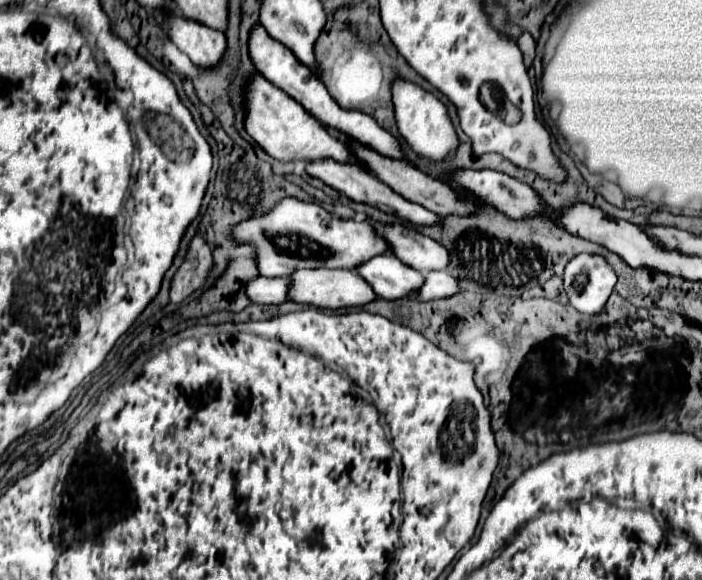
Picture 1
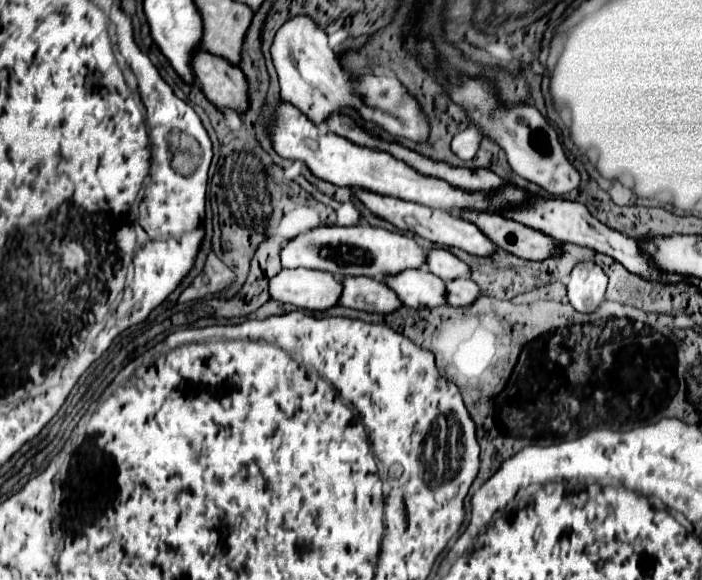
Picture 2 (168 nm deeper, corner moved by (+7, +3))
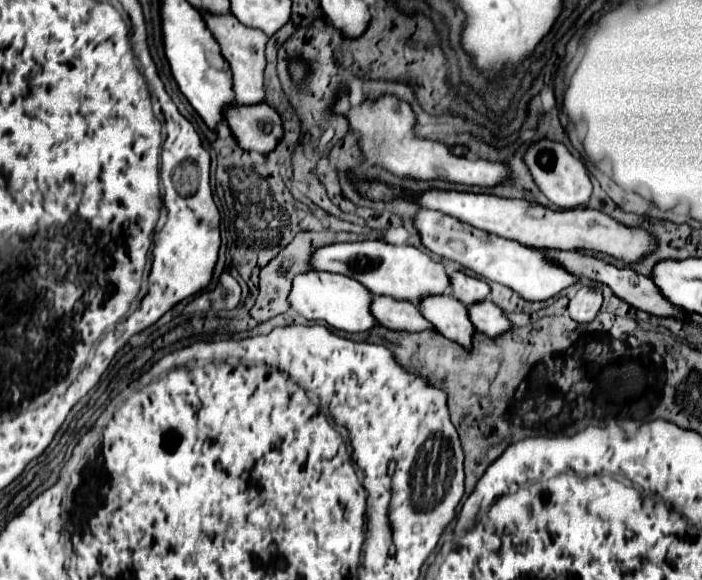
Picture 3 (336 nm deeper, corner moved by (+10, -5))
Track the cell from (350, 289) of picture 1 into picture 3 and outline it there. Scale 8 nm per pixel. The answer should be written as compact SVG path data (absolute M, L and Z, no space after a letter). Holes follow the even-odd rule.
M378 295L378 297L372 297L370 311L372 311L372 317L380 325L384 325L388 329L394 329L394 331L414 333L414 331L434 329L420 315L420 311L416 309L416 305L412 301L398 301L398 299L392 299L392 297Z

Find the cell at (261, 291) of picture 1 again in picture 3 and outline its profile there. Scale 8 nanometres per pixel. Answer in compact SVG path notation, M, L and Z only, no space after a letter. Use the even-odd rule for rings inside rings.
M308 271L296 275L292 281L292 291L288 295L290 309L298 311L308 321L324 321L332 325L338 331L346 333L358 333L368 331L376 325L374 317L370 315L370 291L360 285L356 279L350 279L340 273L328 273L328 271Z

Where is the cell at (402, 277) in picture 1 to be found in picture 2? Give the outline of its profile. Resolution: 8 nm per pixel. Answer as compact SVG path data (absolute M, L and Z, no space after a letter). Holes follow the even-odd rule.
M427 267L407 269L399 275L387 277L387 285L395 289L399 299L411 309L447 305L447 287L443 279L433 275Z

